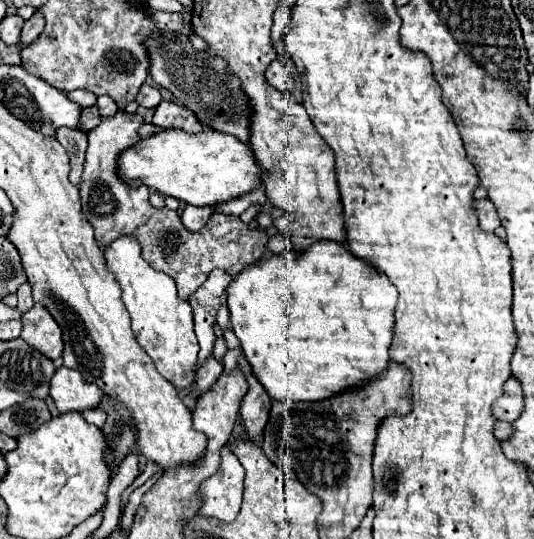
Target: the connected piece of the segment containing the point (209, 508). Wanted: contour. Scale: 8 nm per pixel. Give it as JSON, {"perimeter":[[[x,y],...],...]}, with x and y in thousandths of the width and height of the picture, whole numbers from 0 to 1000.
{"perimeter":[[[419,826],[412,870],[375,896],[378,937],[371,944],[375,959],[401,959],[416,970],[434,970],[449,948],[453,907],[457,907],[457,866],[442,844]]]}

